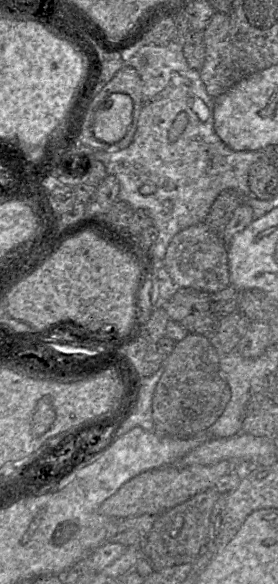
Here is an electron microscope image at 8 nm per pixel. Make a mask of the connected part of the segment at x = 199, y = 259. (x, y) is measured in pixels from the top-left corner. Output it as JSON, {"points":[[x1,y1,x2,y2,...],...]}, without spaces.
{"points":[[206,222,177,233,171,240,160,266,168,272,178,287,193,288,213,294,231,285,227,244]]}

